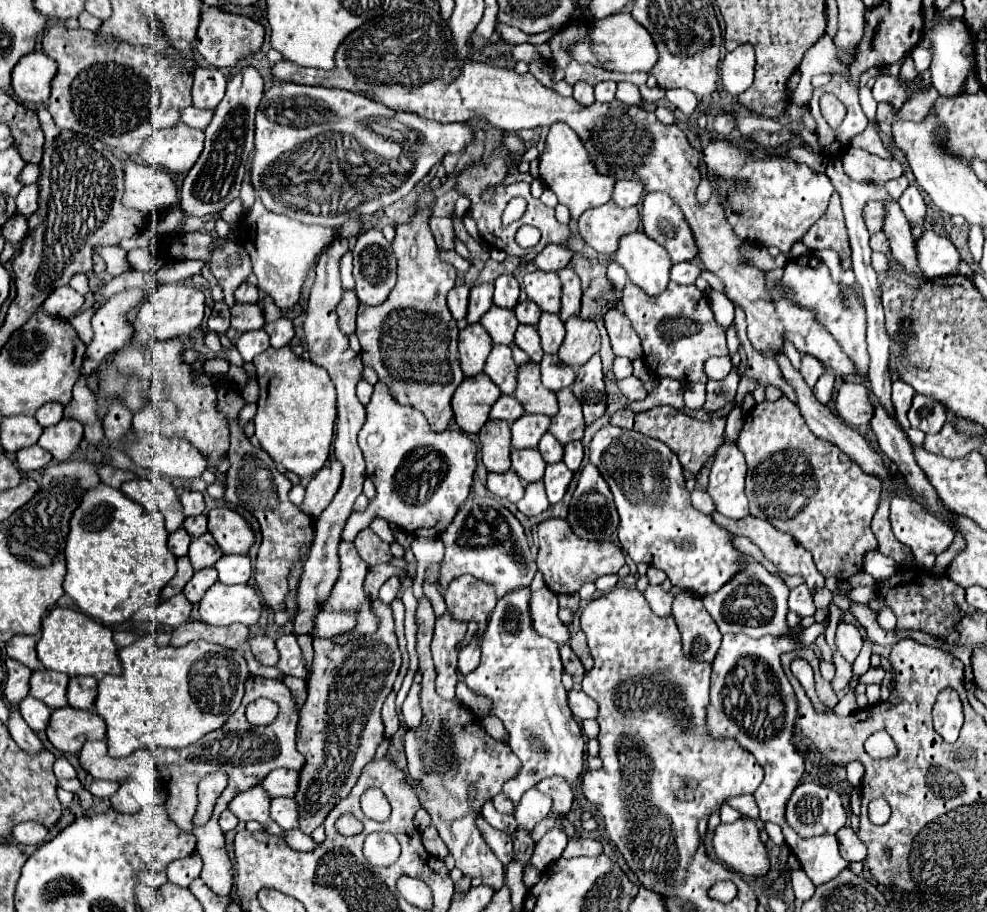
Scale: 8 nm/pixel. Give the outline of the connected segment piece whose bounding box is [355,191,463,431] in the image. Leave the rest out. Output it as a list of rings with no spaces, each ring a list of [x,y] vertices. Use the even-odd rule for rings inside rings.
[[[423,191],[415,205],[415,217],[411,223],[401,223],[397,225],[397,235],[393,241],[393,251],[399,263],[399,281],[395,289],[391,291],[387,303],[381,303],[377,307],[369,305],[359,305],[357,313],[357,337],[361,341],[361,359],[363,365],[373,367],[375,373],[379,375],[381,383],[387,383],[391,387],[391,393],[395,399],[401,403],[407,403],[415,409],[419,409],[429,425],[435,431],[445,431],[449,421],[453,419],[451,411],[451,395],[457,389],[457,385],[463,379],[463,371],[459,367],[459,355],[457,355],[457,323],[453,315],[449,313],[449,307],[445,303],[447,291],[455,285],[455,267],[439,259],[439,247],[435,245],[433,233],[429,229],[429,219],[431,219],[431,209],[435,207],[437,199],[433,191]]]

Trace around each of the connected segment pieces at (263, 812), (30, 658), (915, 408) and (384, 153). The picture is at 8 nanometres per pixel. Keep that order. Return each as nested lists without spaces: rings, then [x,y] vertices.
[[[257,785],[257,787],[251,787],[247,791],[243,791],[241,795],[237,795],[231,803],[229,803],[229,809],[241,819],[241,821],[259,821],[263,825],[265,831],[273,833],[273,835],[281,835],[283,829],[271,821],[269,817],[269,803],[271,803],[271,797],[267,795],[267,791]]]
[[[13,635],[7,645],[5,645],[5,653],[7,657],[23,663],[25,667],[29,667],[31,671],[39,671],[45,669],[41,665],[41,661],[37,659],[37,651],[35,651],[35,637],[29,635]]]
[[[915,395],[909,409],[911,427],[921,429],[923,433],[939,433],[947,419],[947,407],[927,395]]]
[[[277,83],[261,99],[255,119],[255,155],[251,181],[269,211],[283,213],[303,223],[339,227],[347,219],[371,215],[403,199],[421,177],[447,153],[457,153],[473,141],[473,131],[465,123],[441,125],[415,113],[393,111],[379,101],[343,89]]]

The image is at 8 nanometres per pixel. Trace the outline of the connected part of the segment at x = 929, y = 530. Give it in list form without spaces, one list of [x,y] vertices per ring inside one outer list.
[[[893,499],[891,501],[891,527],[893,527],[895,537],[911,549],[913,557],[917,559],[917,563],[923,569],[931,569],[933,563],[935,563],[935,557],[939,553],[943,553],[955,537],[953,529],[947,523],[943,523],[937,517],[933,517],[931,513],[923,511],[923,507],[919,507],[917,503],[911,503],[911,501],[905,501],[905,499]]]

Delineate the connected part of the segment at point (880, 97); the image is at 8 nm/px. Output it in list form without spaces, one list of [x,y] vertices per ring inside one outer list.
[[[885,75],[885,77],[879,77],[875,81],[875,85],[873,85],[873,97],[875,97],[875,101],[889,103],[893,107],[893,111],[899,111],[901,105],[905,103],[905,99],[909,97],[909,93],[903,91],[903,87],[899,85],[899,81],[895,77]]]

